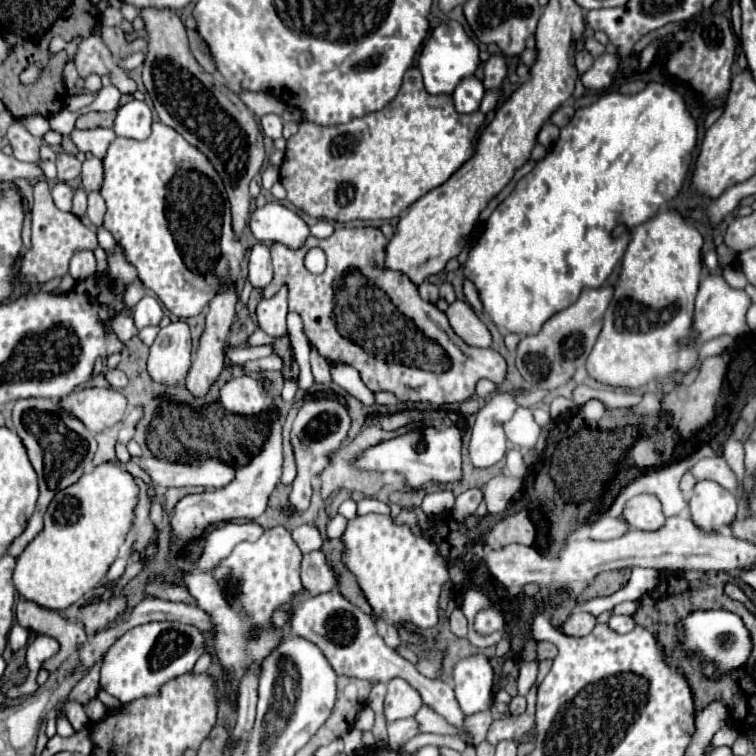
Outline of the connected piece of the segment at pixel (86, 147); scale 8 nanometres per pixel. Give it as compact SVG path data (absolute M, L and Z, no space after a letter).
M93 128L93 130L73 130L71 140L79 152L91 152L97 158L105 158L109 144L117 138L113 128Z

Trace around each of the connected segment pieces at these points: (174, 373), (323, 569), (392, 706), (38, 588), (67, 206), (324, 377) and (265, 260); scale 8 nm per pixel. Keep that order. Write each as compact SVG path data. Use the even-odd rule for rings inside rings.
M177 320L161 328L149 352L147 370L151 378L165 384L179 384L187 376L191 362L192 340L187 322Z
M321 550L307 552L303 554L301 562L301 582L303 582L303 592L307 596L317 596L323 592L337 590L339 574L331 568L327 556Z
M393 678L387 682L387 696L385 696L385 718L387 722L395 722L401 718L415 716L421 708L421 696L409 682L403 678Z
M110 462L83 474L73 486L55 494L45 512L43 530L17 558L13 584L25 600L49 610L67 610L105 578L131 528L137 486L129 472Z
M57 182L55 184L55 188L51 190L51 194L53 194L53 200L55 200L55 206L59 208L59 210L71 210L71 198L73 198L73 188L69 186L69 184L65 184L65 182Z
M311 348L311 370L313 370L313 376L315 376L315 382L329 382L331 380L331 374L329 374L329 364L327 360L317 352L317 348Z
M257 244L251 248L249 254L249 282L253 288L263 290L271 284L271 280L273 280L273 266L269 248L265 244Z

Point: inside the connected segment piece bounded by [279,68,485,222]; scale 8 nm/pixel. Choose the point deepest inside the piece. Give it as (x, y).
(373, 168)

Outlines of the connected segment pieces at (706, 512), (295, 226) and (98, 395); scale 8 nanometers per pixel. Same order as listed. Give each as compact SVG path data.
M697 482L689 500L691 520L703 532L717 532L729 526L737 516L737 496L717 482Z
M279 202L255 208L247 224L259 242L281 242L289 248L301 248L309 236L309 226L301 220L301 216Z
M113 388L75 390L57 404L63 412L83 422L91 432L101 432L119 424L127 410L125 396Z

